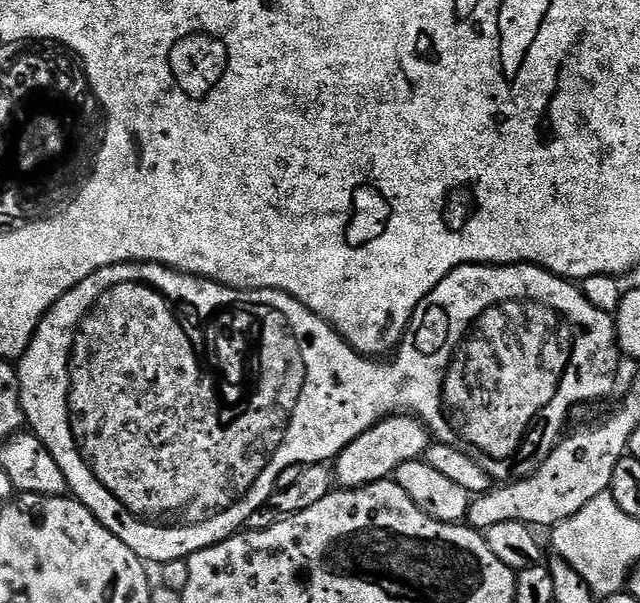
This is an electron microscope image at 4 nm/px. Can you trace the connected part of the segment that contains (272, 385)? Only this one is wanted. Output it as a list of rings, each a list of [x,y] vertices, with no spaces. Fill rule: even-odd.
[[[134,262],[132,264],[116,264],[115,266],[107,266],[103,270],[95,270],[95,274],[83,278],[83,282],[79,282],[74,288],[67,290],[67,294],[63,294],[63,298],[59,298],[51,306],[51,310],[47,310],[47,314],[39,322],[37,332],[31,338],[31,342],[16,365],[16,369],[19,386],[21,387],[21,405],[25,411],[25,423],[31,429],[33,435],[41,439],[43,446],[47,446],[47,450],[51,450],[51,458],[55,458],[55,462],[59,462],[59,470],[63,470],[63,478],[67,478],[69,483],[69,492],[81,501],[83,507],[102,526],[107,530],[111,530],[111,534],[118,536],[134,554],[150,565],[160,566],[172,560],[184,560],[194,556],[199,550],[210,548],[213,544],[219,544],[223,540],[228,540],[238,529],[248,525],[251,514],[255,514],[255,510],[259,510],[269,501],[269,496],[277,488],[279,474],[283,474],[283,470],[287,470],[287,466],[323,464],[332,461],[351,441],[359,438],[359,434],[363,434],[371,425],[377,423],[378,420],[383,420],[385,417],[394,414],[412,414],[416,416],[428,428],[430,437],[436,443],[446,444],[452,448],[457,448],[460,452],[467,453],[472,460],[479,462],[481,469],[494,481],[512,482],[514,480],[526,480],[530,470],[541,468],[543,462],[547,462],[547,458],[562,439],[563,433],[566,431],[566,429],[564,430],[565,423],[569,420],[569,411],[576,404],[583,403],[584,400],[601,400],[604,396],[612,394],[613,383],[617,380],[617,363],[623,360],[623,356],[617,347],[617,326],[614,317],[610,313],[591,306],[591,302],[587,302],[587,298],[576,283],[565,280],[561,276],[556,276],[555,273],[548,272],[546,268],[538,268],[536,264],[464,264],[454,268],[451,274],[447,274],[447,278],[443,278],[443,282],[439,282],[439,286],[435,286],[435,290],[431,290],[431,294],[427,294],[427,298],[423,298],[423,302],[419,302],[419,306],[413,312],[413,317],[409,320],[405,336],[392,353],[391,359],[393,361],[390,364],[381,364],[385,362],[356,352],[326,320],[319,318],[307,306],[303,306],[294,296],[288,296],[286,292],[276,292],[270,288],[232,288],[214,280],[207,280],[203,276],[192,276],[186,272],[176,272],[174,268],[165,268],[162,264]]]

